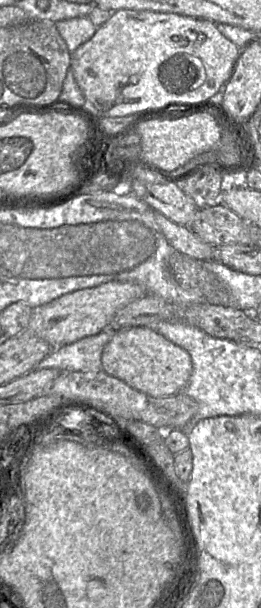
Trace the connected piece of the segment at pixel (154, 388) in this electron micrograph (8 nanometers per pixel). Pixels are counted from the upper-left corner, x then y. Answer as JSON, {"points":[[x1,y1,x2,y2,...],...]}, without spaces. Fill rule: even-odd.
{"points":[[135,326,116,330,102,352,102,370,129,386,156,397,184,391,193,371,189,353,152,327]]}

